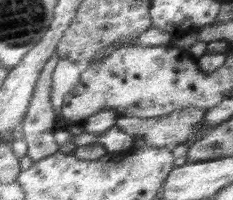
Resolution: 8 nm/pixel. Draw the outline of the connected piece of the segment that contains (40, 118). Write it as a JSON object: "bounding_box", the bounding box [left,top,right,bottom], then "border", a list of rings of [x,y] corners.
{"bounding_box":[21,51,61,162],"border":[[[55,51],[40,73],[29,110],[23,117],[21,134],[28,147],[26,156],[34,162],[48,158],[60,148],[53,138],[59,116],[53,108],[50,92],[52,74],[60,63],[61,57]]]}

